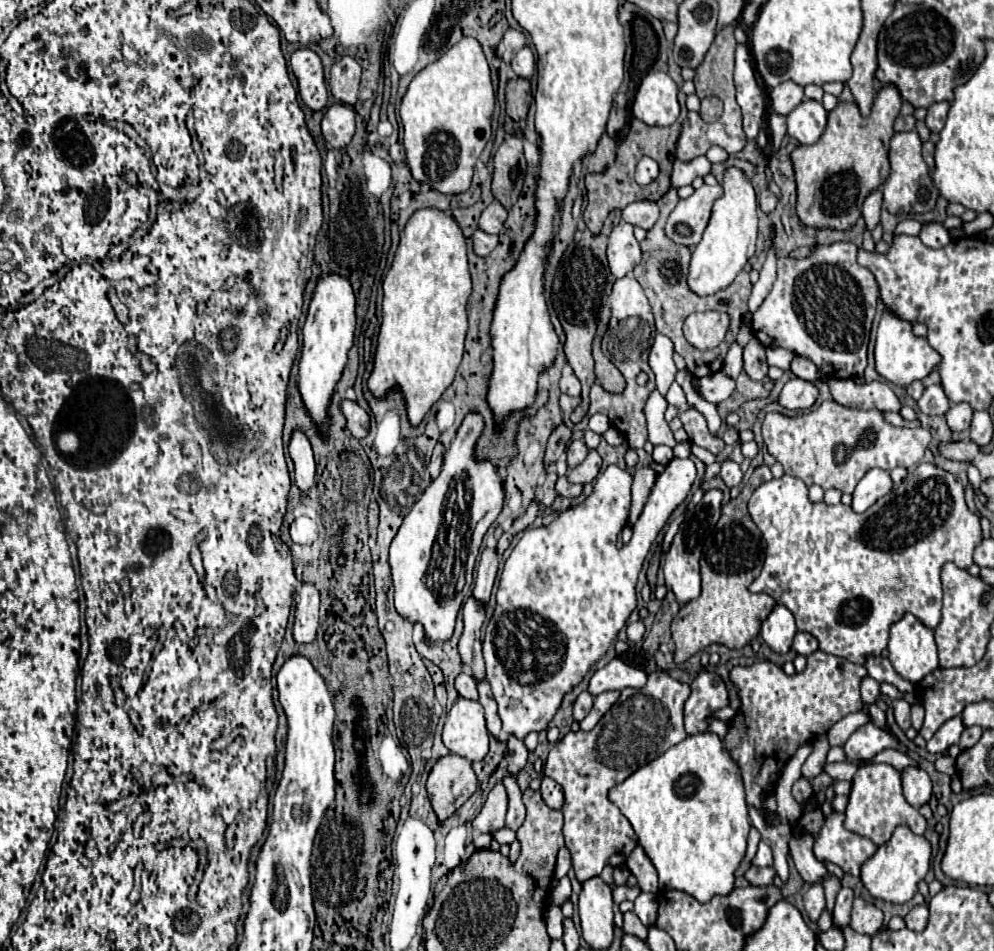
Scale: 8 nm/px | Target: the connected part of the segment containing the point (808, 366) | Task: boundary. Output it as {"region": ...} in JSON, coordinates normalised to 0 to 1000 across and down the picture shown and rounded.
{"region":[[[799,374],[797,383],[795,383],[795,391],[797,391],[799,395],[807,397],[807,400],[821,400],[821,397],[825,397],[823,387],[821,387],[815,379],[811,379],[811,376],[807,376],[807,374]]]}

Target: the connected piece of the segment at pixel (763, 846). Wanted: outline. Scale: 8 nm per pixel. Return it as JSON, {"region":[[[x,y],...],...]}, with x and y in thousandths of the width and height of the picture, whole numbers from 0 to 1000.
{"region":[[[769,883],[765,885],[763,896],[761,896],[757,909],[759,909],[759,911],[775,911],[775,909],[777,909],[777,894],[775,894],[775,890],[773,890]]]}

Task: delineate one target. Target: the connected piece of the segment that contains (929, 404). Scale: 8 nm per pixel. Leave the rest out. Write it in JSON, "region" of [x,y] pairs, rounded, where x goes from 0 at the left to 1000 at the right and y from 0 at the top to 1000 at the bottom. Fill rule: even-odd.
{"region":[[[938,404],[930,410],[928,419],[924,421],[924,427],[930,435],[952,435],[952,431],[956,429],[956,421],[952,419],[948,406]]]}

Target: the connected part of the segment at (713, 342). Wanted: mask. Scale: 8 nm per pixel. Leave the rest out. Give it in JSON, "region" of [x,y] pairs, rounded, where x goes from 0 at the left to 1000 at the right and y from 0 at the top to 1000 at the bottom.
{"region":[[[698,328],[688,336],[688,355],[702,368],[714,368],[728,358],[732,341],[730,328]]]}

